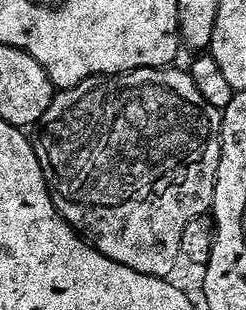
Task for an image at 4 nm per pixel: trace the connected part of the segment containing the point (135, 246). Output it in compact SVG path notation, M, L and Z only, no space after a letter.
M177 66L141 67L135 71L122 71L118 75L93 75L71 87L61 88L55 94L48 109L40 116L32 131L32 142L36 161L40 161L40 169L44 173L46 191L50 195L58 214L103 255L120 265L128 265L128 269L136 269L145 275L159 277L169 276L174 262L178 259L178 246L182 243L182 234L186 226L197 215L211 210L214 202L214 178L220 161L220 141L222 140L222 113L213 107L202 96L200 88L186 71L177 71Z

